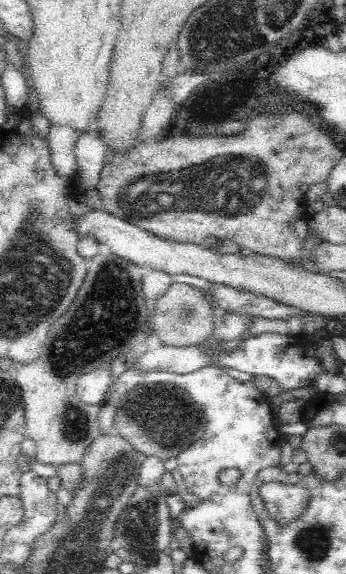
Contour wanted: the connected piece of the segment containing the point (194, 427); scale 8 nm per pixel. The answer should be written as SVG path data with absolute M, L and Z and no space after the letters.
M153 384L130 389L114 405L116 412L113 431L126 438L132 448L138 450L144 457L156 456L164 461L169 457L176 458L183 449L201 439L201 435L205 433L207 421L200 404L172 384Z

